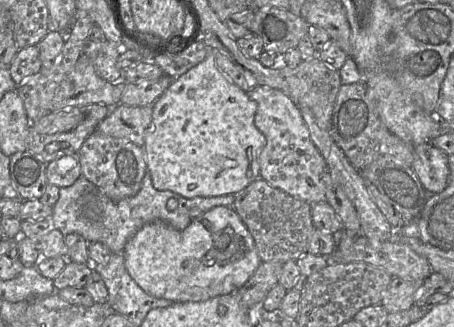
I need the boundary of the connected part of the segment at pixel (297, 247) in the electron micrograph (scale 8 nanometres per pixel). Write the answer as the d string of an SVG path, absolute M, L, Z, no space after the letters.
M257 178L235 194L230 206L251 233L262 262L296 261L308 253L308 243L315 227L311 219L311 205Z

